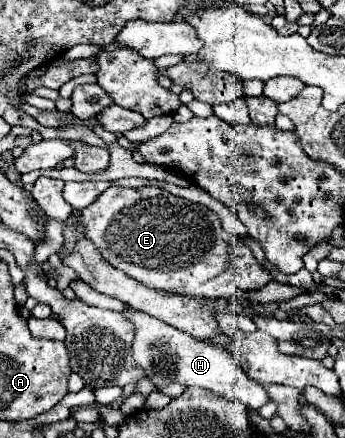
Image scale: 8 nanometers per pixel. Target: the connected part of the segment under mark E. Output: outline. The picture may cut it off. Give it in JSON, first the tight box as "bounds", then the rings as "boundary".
{"bounds":[82,187,272,299],"boundary":[[[108,187],[94,203],[82,209],[82,223],[86,227],[84,237],[94,241],[100,255],[110,265],[154,289],[178,291],[182,295],[200,295],[202,299],[232,299],[240,289],[262,289],[272,281],[272,275],[260,265],[244,239],[224,231],[216,213],[204,205],[176,197],[158,187]]]}

